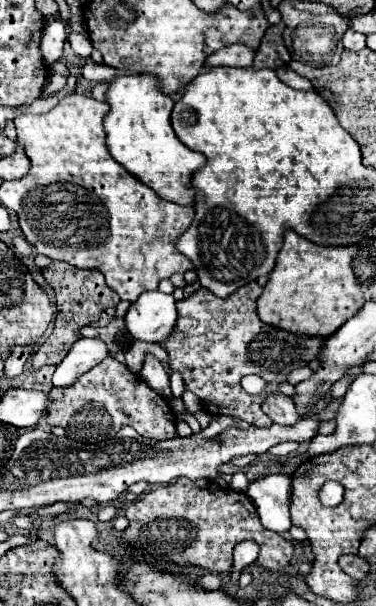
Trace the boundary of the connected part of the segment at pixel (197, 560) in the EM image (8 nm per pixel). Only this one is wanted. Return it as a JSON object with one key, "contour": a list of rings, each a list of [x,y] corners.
{"contour":[[[181,477],[175,485],[159,485],[127,507],[127,519],[129,527],[121,533],[121,545],[127,545],[137,563],[161,571],[195,565],[213,573],[227,573],[233,569],[233,547],[245,539],[259,545],[255,565],[267,571],[283,571],[295,551],[291,541],[261,525],[257,509],[245,493],[223,489],[209,479],[189,481]]]}

